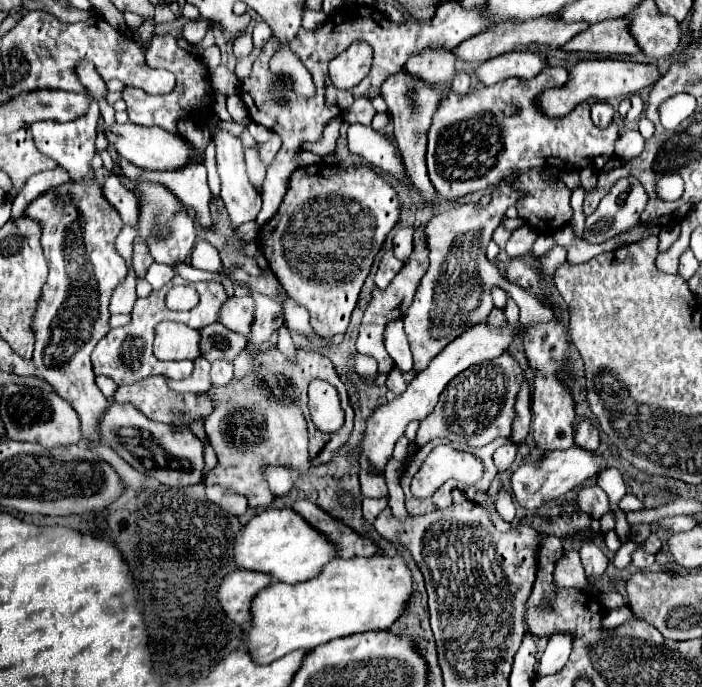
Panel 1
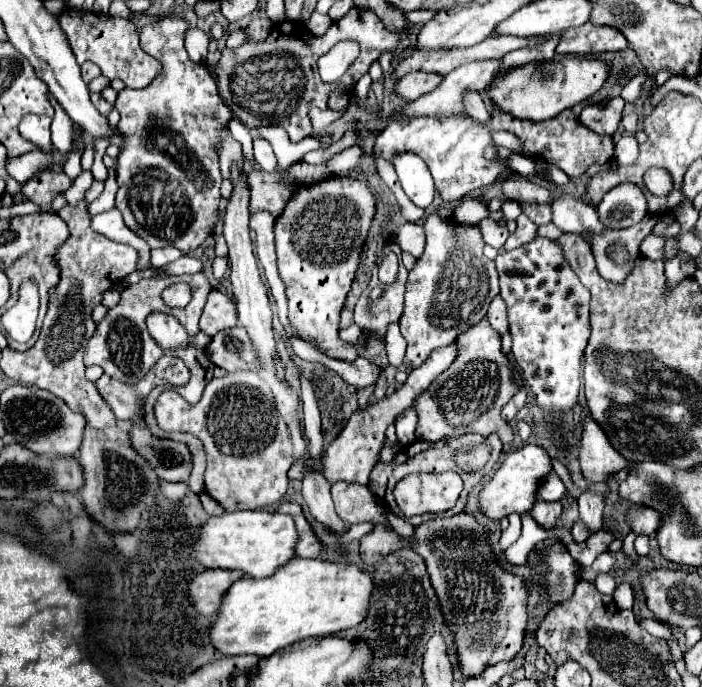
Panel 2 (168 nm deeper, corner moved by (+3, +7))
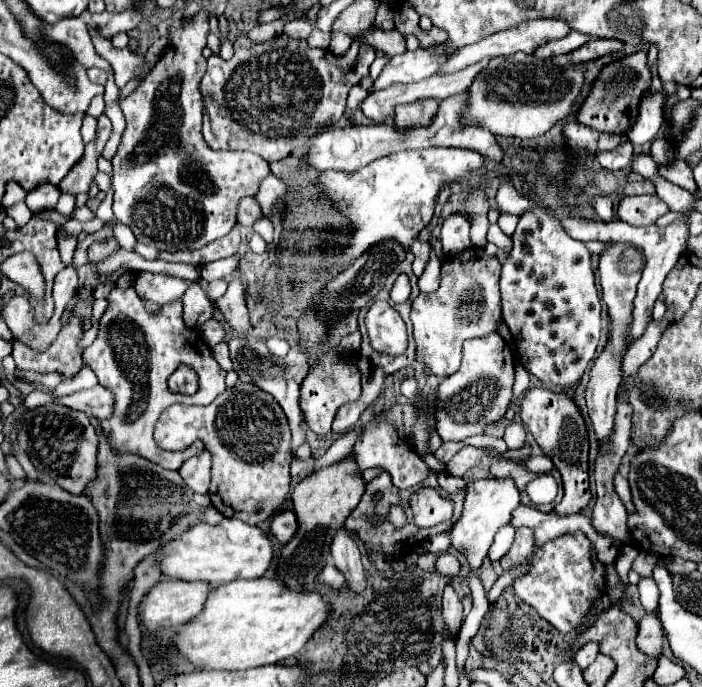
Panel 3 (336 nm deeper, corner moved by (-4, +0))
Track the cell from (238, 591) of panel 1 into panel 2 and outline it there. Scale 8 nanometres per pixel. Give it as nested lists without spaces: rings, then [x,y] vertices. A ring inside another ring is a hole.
[[[204,570],[196,574],[188,584],[188,598],[192,602],[192,608],[202,616],[214,616],[220,606],[220,598],[234,584],[234,580],[240,580],[242,572],[222,572],[216,570]]]

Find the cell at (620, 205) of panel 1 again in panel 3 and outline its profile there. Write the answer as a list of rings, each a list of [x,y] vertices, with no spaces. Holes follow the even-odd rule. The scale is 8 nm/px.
[[[635,195],[621,199],[617,217],[629,225],[653,225],[667,211],[669,207],[657,195]]]

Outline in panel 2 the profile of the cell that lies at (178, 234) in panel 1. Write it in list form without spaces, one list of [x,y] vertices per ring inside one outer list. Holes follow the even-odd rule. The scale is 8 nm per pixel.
[[[162,18],[148,24],[140,32],[140,46],[146,54],[160,60],[162,70],[160,74],[144,89],[124,88],[118,92],[114,108],[120,112],[118,132],[122,138],[120,154],[118,154],[118,194],[116,194],[116,208],[124,216],[124,224],[136,232],[140,238],[148,242],[150,248],[174,246],[188,254],[188,250],[196,250],[218,224],[218,204],[220,204],[220,162],[218,162],[218,148],[220,148],[220,132],[228,130],[228,122],[232,120],[229,108],[220,100],[216,82],[212,74],[202,66],[188,58],[184,48],[184,36],[190,24],[184,18]]]

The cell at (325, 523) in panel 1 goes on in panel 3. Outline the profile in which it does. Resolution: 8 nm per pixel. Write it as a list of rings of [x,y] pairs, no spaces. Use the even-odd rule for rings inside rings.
[[[283,511],[271,519],[271,533],[277,537],[281,545],[289,543],[297,531],[297,519],[293,511]]]

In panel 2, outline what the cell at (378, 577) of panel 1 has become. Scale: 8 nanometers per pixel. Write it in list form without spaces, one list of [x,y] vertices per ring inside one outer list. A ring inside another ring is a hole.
[[[296,556],[268,578],[240,578],[226,590],[218,614],[208,626],[210,644],[222,656],[270,656],[304,638],[328,636],[356,626],[366,616],[370,596],[370,574],[358,566]]]

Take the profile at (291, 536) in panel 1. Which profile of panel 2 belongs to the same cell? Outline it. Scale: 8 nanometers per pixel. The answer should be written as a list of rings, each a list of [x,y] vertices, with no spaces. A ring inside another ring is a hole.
[[[246,510],[210,516],[200,526],[200,536],[192,544],[192,558],[208,570],[242,570],[250,578],[266,578],[296,556],[294,544],[296,528],[290,516],[266,510]]]

